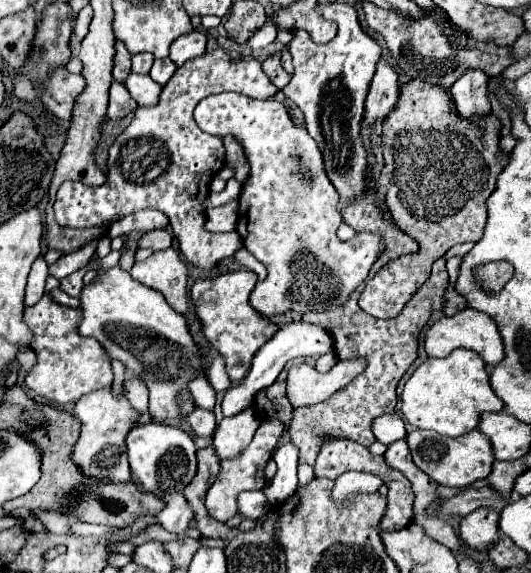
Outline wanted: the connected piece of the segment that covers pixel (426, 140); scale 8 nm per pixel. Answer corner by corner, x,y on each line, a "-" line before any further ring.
414,79
406,83
400,91
400,99
394,111
384,119
384,169
380,173
380,183
386,189
386,203
396,225
406,227
414,239
418,239
420,250
417,254
406,255
392,260
374,275
374,279
366,281
366,289
360,295
360,307
380,319
396,317
412,293
428,279
430,265
444,255
452,245
460,241
470,241
470,237
482,237
486,225
484,199
496,187
496,175
504,169
508,161
498,161
498,141
500,141
500,121
494,115
480,117
476,123
468,123
456,115
448,115
448,95
440,91
440,87
428,87
428,83
420,83

